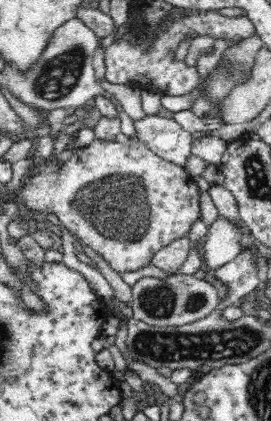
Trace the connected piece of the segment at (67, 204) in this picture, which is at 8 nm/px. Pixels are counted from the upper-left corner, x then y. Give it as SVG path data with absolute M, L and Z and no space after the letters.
M137 137L129 138L126 142L117 142L114 139L107 141L95 138L87 147L75 150L72 157L64 164L64 166L61 166L54 175L51 173L54 168L52 161L53 158L46 159L45 161L37 161L26 175L23 185L17 194L17 200L19 200L22 213L31 213L34 214L34 216L37 215L39 217L46 215L46 212L48 211L55 213L71 233L75 232L85 244L97 251L99 255L105 259L107 264L111 266L111 269L115 270L117 273L131 273L131 271L139 271L139 269L143 269L143 267L153 265L153 256L162 247L173 243L173 241L177 241L177 239L187 239L195 223L201 223L203 221L200 205L201 191L193 181L193 178L187 169L184 166L171 163L170 161L159 157Z

